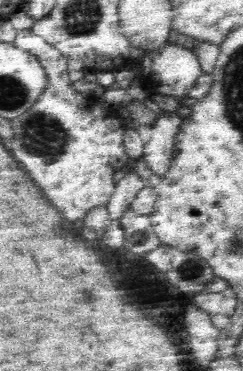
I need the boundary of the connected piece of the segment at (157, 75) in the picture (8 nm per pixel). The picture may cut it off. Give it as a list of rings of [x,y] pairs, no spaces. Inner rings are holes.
[[[166,42],[145,52],[140,76],[154,87],[155,94],[182,98],[201,74],[195,50]]]

